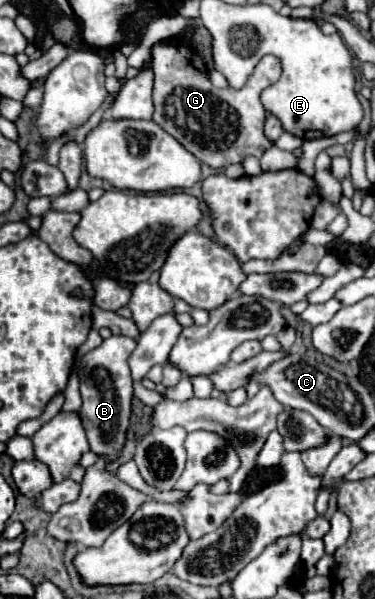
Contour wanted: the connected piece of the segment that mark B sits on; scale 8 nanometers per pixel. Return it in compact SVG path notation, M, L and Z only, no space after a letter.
M111 336L103 344L81 358L81 398L83 406L79 416L87 430L87 440L95 454L107 454L109 460L117 458L125 446L125 432L129 426L131 398L133 398L133 378L129 370L129 356L137 342L129 336Z

